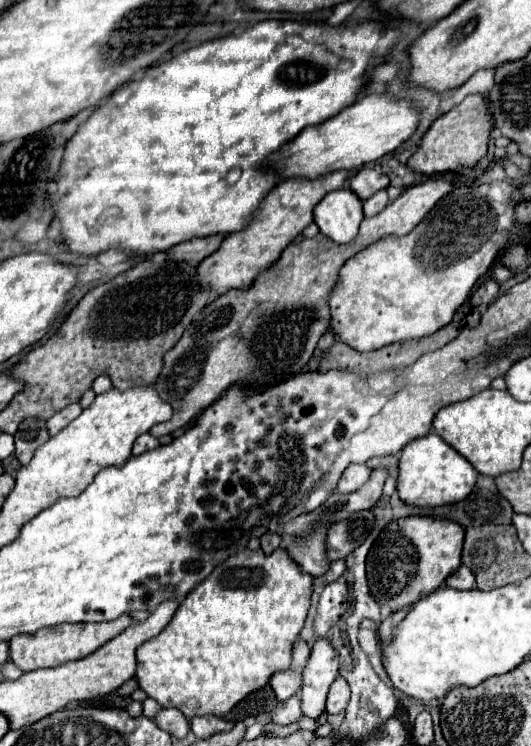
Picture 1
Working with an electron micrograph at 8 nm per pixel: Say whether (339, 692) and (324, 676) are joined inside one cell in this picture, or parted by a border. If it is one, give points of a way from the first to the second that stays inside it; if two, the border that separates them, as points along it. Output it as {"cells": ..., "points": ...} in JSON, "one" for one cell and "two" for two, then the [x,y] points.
{"cells":"two","points":[[325,709],[327,695],[330,686],[339,675]]}

